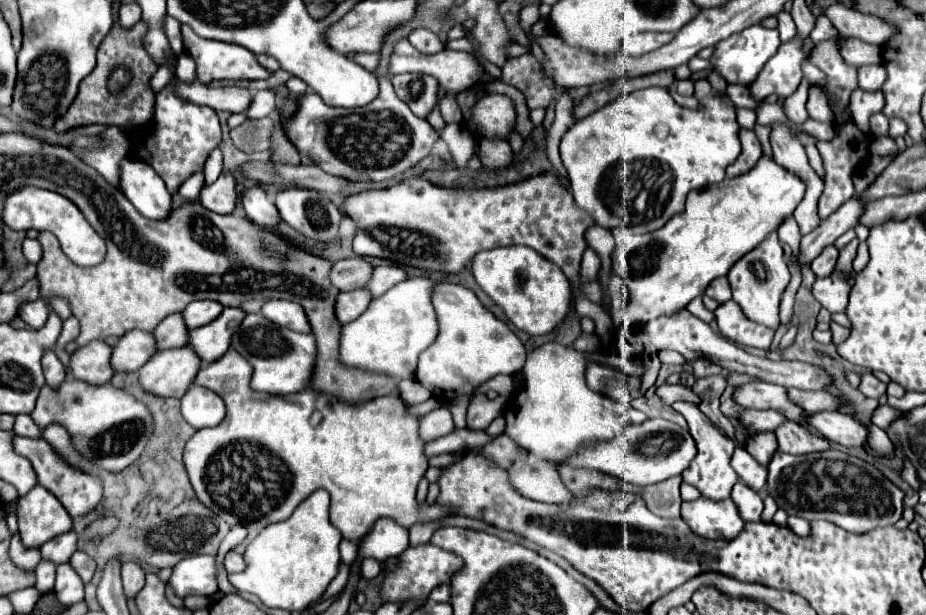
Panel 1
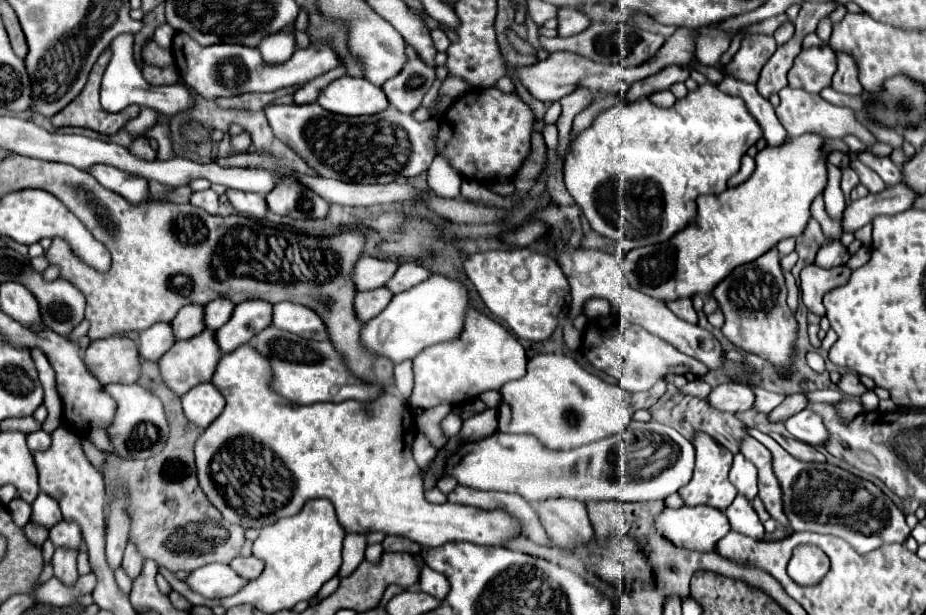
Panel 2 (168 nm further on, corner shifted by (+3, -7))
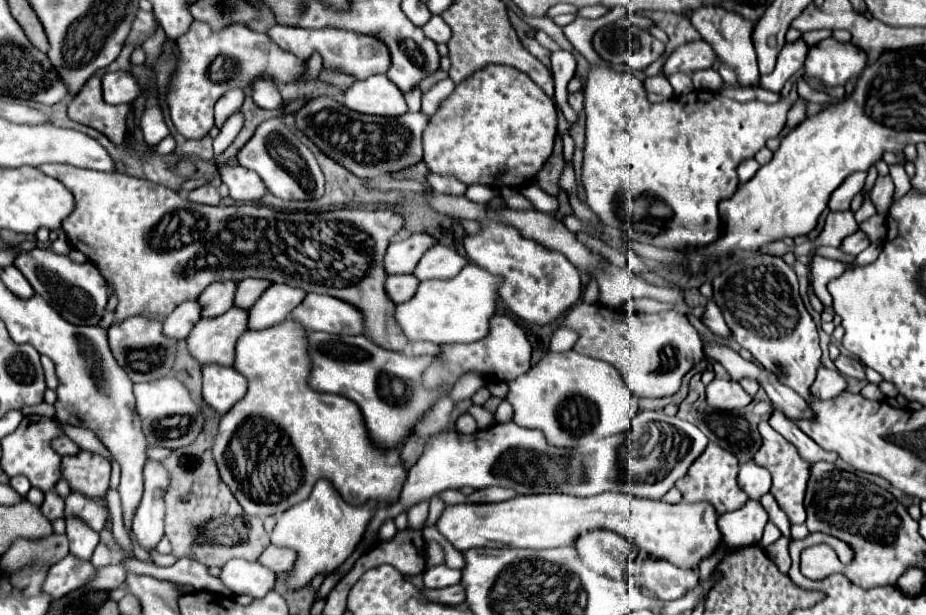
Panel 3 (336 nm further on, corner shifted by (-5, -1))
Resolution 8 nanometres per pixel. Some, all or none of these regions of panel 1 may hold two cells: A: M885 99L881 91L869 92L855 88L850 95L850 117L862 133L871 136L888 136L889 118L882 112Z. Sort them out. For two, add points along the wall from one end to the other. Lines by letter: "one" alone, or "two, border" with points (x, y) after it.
A: two, border (880, 112), (875, 112), (868, 119), (871, 134)

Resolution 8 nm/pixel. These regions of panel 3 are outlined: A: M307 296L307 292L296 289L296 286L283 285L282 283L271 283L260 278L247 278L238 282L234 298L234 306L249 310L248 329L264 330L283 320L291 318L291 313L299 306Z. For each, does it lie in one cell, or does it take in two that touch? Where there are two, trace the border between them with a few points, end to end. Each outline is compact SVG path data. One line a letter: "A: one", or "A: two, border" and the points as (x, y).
A: two, border (272, 285), (259, 296), (250, 309)

